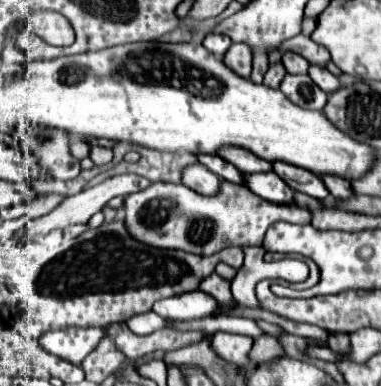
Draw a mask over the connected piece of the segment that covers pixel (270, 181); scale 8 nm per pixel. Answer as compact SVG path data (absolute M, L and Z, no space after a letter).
M273 171L245 175L245 187L259 195L261 199L273 203L293 203L293 189L289 189L285 181L281 181Z

